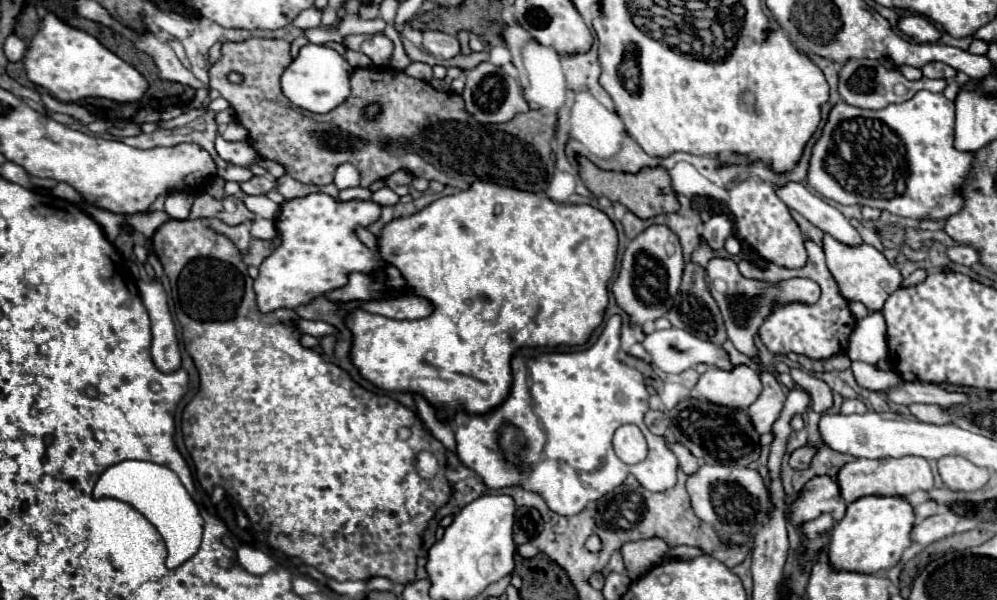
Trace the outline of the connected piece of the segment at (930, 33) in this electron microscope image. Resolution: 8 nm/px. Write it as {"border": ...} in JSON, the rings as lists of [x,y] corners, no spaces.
{"border":[[[903,15],[897,21],[897,29],[917,43],[933,43],[941,37],[941,33],[921,15]]]}

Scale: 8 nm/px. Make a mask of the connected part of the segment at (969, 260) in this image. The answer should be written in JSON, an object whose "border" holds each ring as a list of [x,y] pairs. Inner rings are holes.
{"border":[[[955,245],[947,249],[947,255],[951,257],[951,261],[961,263],[961,265],[975,265],[979,261],[979,251],[967,245]]]}

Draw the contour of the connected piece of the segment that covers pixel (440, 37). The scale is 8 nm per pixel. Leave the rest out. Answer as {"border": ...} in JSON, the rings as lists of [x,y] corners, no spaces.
{"border":[[[423,29],[423,41],[421,47],[425,51],[429,51],[431,55],[439,57],[439,59],[451,59],[455,55],[459,55],[459,41],[443,31],[435,31],[435,29]]]}

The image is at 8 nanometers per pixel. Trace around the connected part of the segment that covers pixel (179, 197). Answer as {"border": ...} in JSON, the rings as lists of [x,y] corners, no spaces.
{"border":[[[173,191],[165,199],[165,213],[173,219],[187,219],[191,211],[191,203],[193,203],[193,195]]]}

